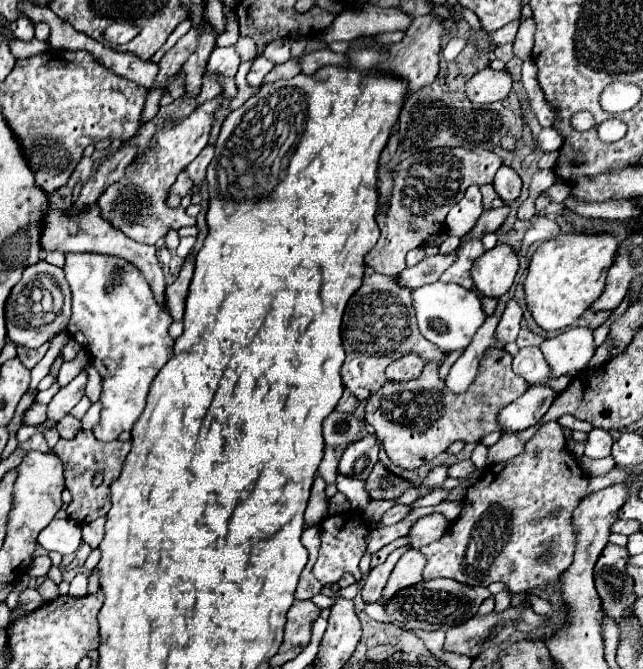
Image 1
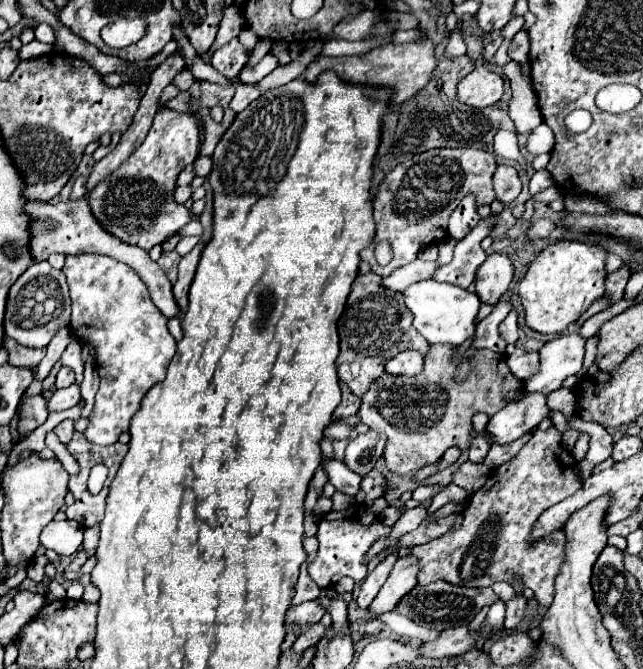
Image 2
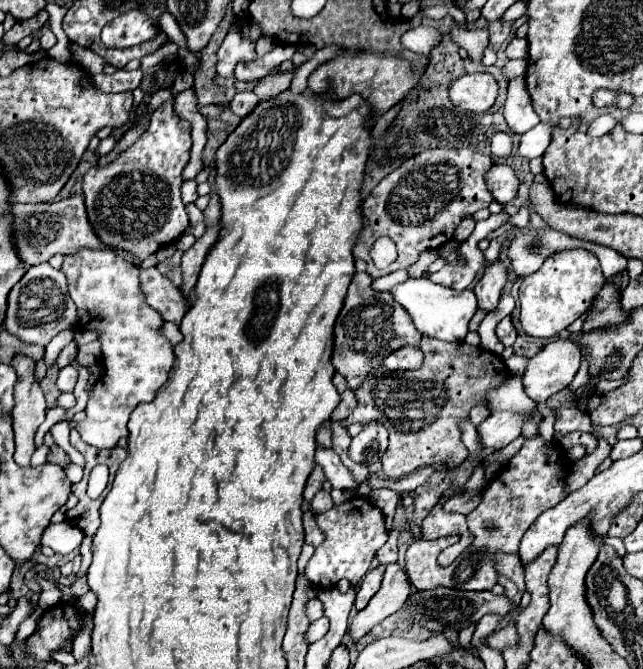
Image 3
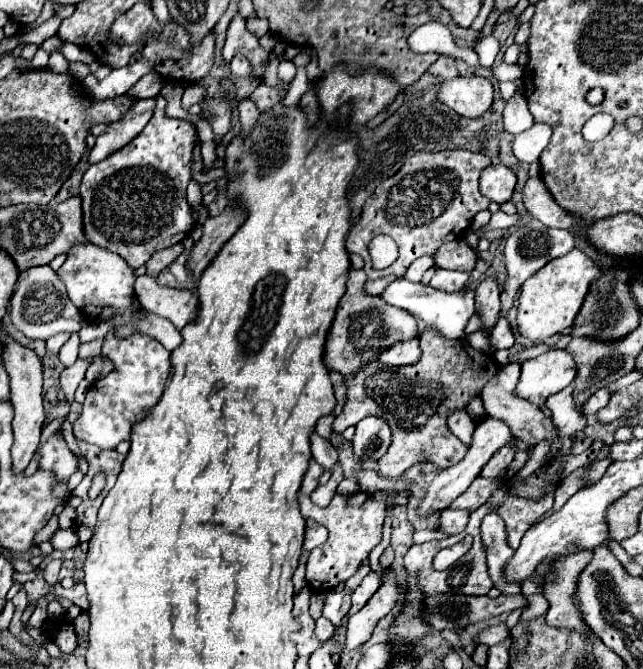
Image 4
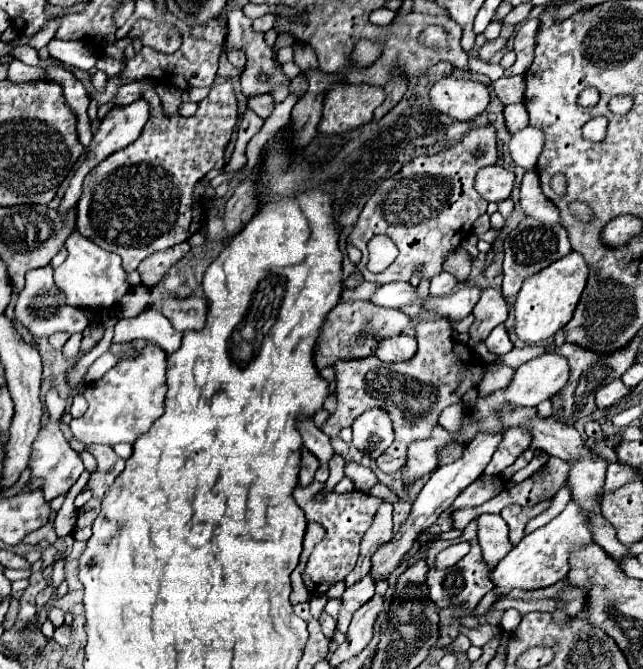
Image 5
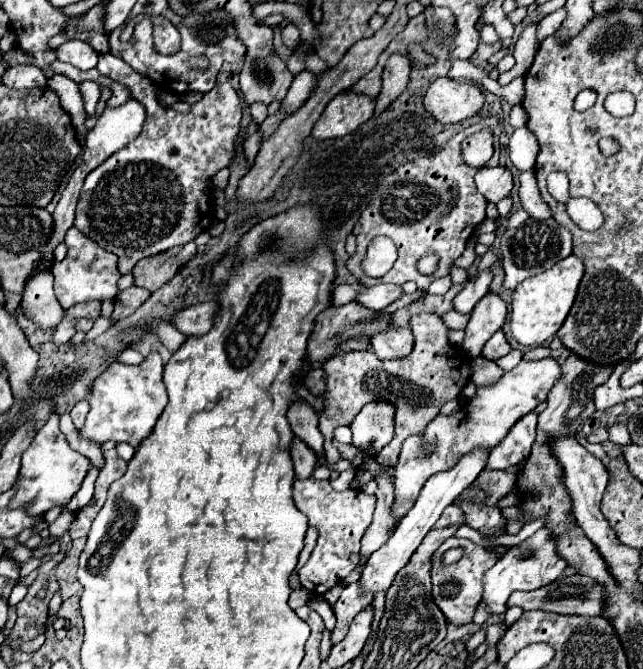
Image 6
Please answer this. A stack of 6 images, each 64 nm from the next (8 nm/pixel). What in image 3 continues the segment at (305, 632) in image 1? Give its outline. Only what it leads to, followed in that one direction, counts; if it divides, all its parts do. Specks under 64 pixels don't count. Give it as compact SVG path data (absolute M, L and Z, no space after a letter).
M312 598L312 600L306 604L306 616L308 616L310 620L318 620L318 618L324 616L324 606L322 606L322 602L320 602L318 598Z

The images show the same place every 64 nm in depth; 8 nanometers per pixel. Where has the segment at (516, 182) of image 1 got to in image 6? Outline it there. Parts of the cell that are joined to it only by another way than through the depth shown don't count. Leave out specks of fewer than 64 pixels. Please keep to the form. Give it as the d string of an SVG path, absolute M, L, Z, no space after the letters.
M484 166L476 174L476 188L488 202L500 202L510 194L512 186L512 172L504 166Z

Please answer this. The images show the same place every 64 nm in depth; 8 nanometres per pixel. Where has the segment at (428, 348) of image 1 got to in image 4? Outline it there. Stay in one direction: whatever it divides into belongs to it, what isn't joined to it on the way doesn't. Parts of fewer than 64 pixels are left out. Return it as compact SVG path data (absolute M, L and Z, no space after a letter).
M364 270L350 272L348 290L338 304L336 318L328 332L324 364L330 370L340 372L344 378L356 376L356 372L360 372L360 368L364 368L364 364L378 360L380 352L388 350L392 344L418 338L416 318L412 318L412 314L404 312L402 308L392 308L390 304L384 304L384 300L380 300L380 296L368 296L364 292L366 280L368 278L366 278Z

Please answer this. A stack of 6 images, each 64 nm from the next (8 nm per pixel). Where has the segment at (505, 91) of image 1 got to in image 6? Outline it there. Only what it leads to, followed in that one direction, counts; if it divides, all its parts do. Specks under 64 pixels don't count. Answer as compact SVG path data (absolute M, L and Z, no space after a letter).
M438 78L430 84L424 106L426 110L444 124L456 124L480 112L486 94L474 82L458 82L452 78Z

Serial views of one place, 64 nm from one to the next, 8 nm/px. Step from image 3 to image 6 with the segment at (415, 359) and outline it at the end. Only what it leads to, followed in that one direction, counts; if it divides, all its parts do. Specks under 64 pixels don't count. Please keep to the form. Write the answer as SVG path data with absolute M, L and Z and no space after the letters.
M390 328L388 332L380 332L372 338L372 352L380 360L396 360L408 356L412 352L414 336L410 328Z

